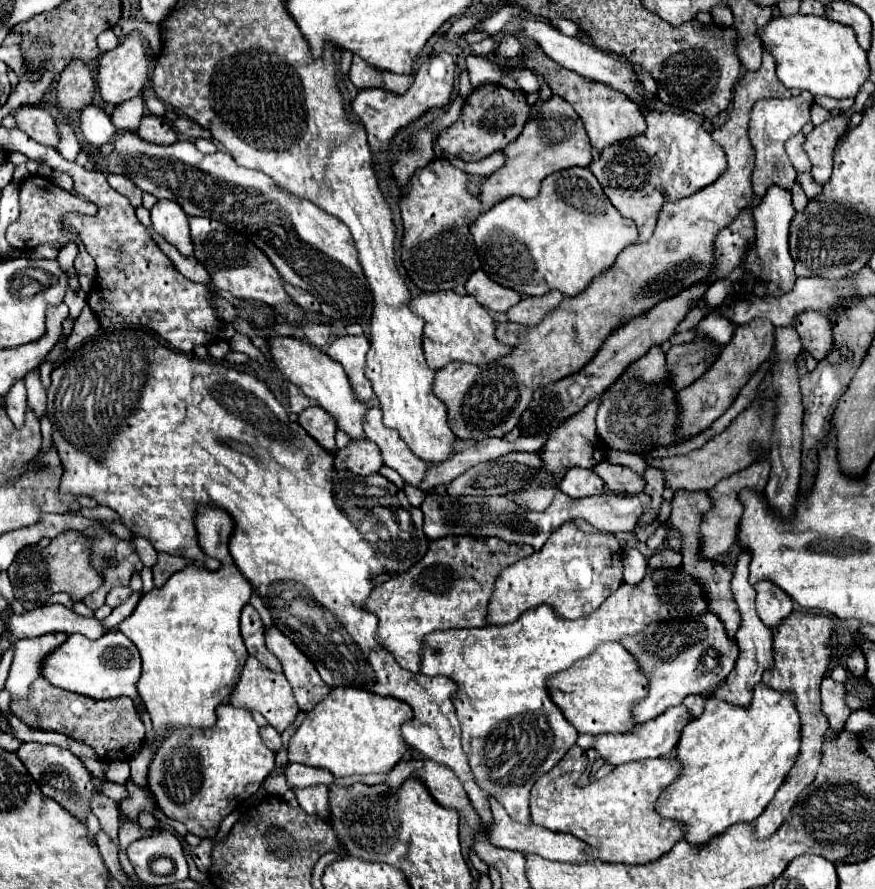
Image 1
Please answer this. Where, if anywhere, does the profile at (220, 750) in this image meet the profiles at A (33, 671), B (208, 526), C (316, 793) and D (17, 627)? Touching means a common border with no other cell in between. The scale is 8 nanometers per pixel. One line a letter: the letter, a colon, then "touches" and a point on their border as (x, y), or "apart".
A: apart
B: touches (215, 719)
C: apart
D: apart

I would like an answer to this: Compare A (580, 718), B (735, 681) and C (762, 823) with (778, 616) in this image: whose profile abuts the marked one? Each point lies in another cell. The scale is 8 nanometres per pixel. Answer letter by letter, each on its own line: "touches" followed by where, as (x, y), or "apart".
A: apart
B: touches (756, 610)
C: touches (782, 620)

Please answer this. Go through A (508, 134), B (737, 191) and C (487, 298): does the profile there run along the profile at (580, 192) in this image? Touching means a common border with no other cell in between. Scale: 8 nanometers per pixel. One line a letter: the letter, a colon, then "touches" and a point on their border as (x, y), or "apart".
A: apart
B: touches (601, 274)
C: touches (497, 282)

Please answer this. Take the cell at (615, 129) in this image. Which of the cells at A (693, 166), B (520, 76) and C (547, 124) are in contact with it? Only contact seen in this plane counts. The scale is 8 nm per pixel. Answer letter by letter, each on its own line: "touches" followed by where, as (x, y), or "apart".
A: touches (629, 138)
B: touches (530, 69)
C: touches (578, 115)

